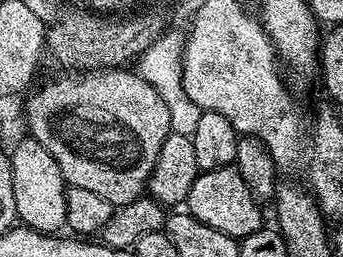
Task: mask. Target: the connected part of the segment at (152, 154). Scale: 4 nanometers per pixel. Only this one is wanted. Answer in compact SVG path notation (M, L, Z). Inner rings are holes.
M114 67L63 74L67 76L43 85L25 104L28 135L51 150L51 158L59 162L66 185L91 190L99 194L99 198L107 198L107 202L114 206L130 204L146 195L155 158L159 158L159 150L163 150L163 142L171 131L167 102L163 102L157 91L136 71L125 71L124 67Z

